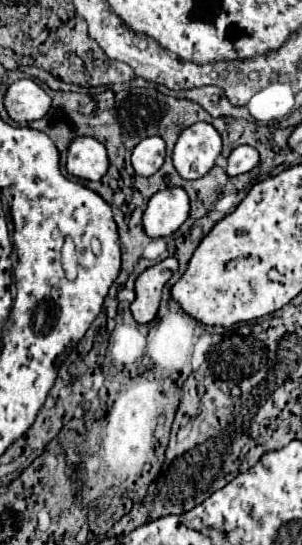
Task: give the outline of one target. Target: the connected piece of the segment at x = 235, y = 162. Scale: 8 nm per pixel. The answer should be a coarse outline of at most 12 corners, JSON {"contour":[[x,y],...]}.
{"contour":[[240,145],[230,153],[226,173],[248,173],[258,165],[258,151]]}

